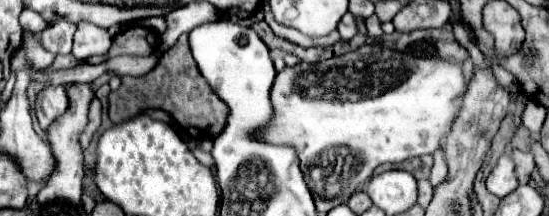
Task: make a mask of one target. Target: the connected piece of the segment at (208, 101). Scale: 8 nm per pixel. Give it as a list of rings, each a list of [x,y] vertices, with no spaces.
[[[181,35],[179,41],[175,43],[175,47],[161,55],[161,59],[153,71],[149,71],[143,77],[127,75],[127,77],[121,77],[121,81],[123,83],[121,83],[119,91],[109,93],[109,119],[113,123],[123,123],[135,115],[145,113],[147,109],[163,109],[195,141],[215,139],[225,127],[225,119],[227,119],[229,109],[211,91],[211,87],[207,85],[207,81],[199,73],[195,61],[191,57],[187,35]]]

